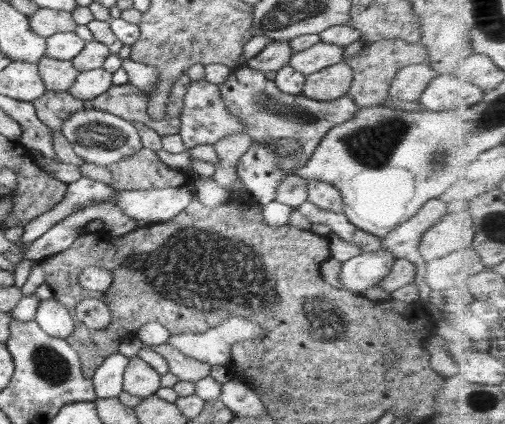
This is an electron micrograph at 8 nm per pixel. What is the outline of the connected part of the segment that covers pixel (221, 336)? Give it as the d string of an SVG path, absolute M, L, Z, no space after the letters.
M230 317L206 333L182 333L168 337L168 345L186 357L208 363L210 366L226 366L232 361L231 349L236 343L258 341L262 329L248 319Z

